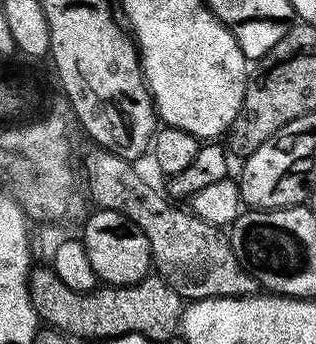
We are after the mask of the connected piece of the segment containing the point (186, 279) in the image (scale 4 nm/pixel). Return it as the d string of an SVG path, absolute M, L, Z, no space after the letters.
M93 149L93 152L85 159L85 177L83 173L83 183L89 186L89 195L97 202L96 206L102 211L114 211L115 213L123 213L123 217L127 217L127 221L131 221L143 233L143 237L147 237L147 245L151 245L151 257L153 258L153 267L156 274L160 275L165 280L167 285L171 285L171 289L175 289L175 293L179 293L182 300L192 301L194 299L239 299L243 295L256 295L259 291L259 284L257 279L249 271L242 267L239 257L235 257L235 249L231 245L228 234L222 228L216 227L214 223L203 221L198 215L194 215L192 210L185 209L185 211L177 211L178 204L170 201L167 198L164 190L156 191L139 172L136 171L134 164L130 160L119 157L110 151L103 151L100 149Z

